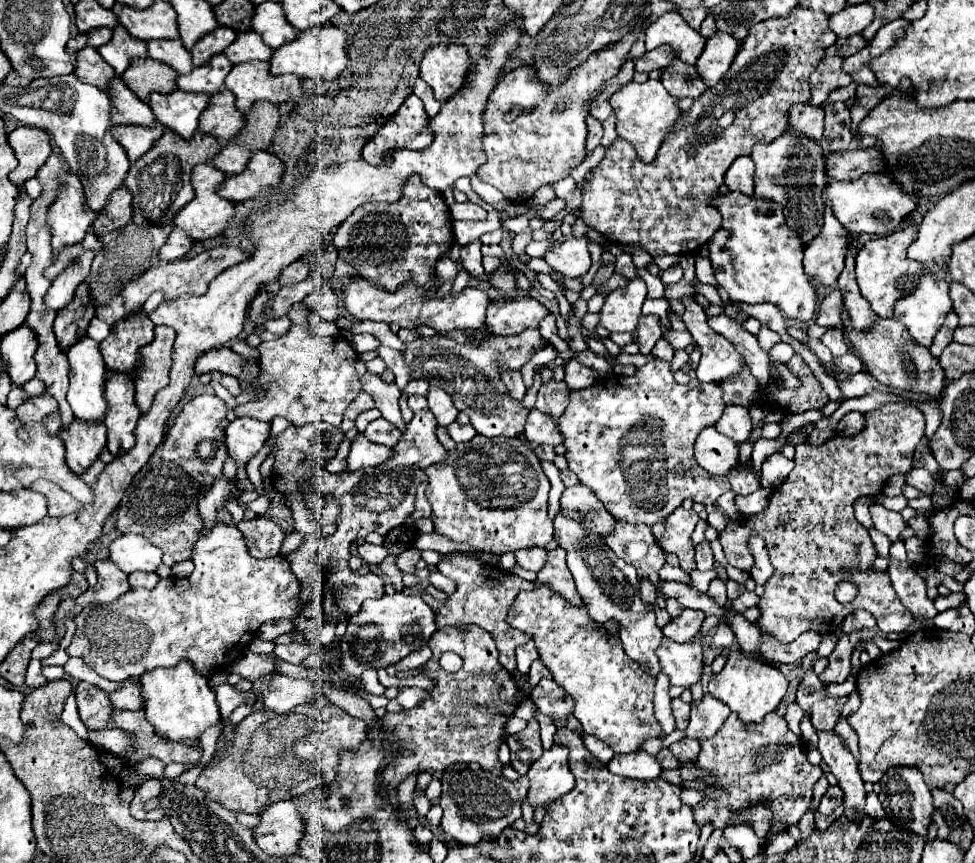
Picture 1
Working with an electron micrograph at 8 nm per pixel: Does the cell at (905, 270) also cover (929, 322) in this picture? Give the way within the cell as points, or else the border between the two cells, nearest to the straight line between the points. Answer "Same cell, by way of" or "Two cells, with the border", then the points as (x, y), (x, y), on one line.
Two cells, with the border (893, 318), (896, 303), (901, 298), (912, 294), (913, 290), (916, 290), (924, 265)

